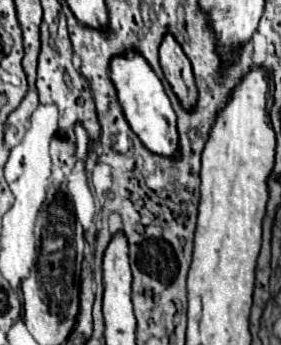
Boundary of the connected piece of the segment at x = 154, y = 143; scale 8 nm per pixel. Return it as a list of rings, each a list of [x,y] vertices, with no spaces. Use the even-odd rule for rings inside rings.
[[[127,52],[125,56],[111,60],[111,80],[117,88],[117,96],[123,106],[125,118],[131,130],[145,144],[145,148],[163,158],[177,158],[179,156],[177,116],[165,94],[161,80],[155,76],[151,66],[137,52]]]

